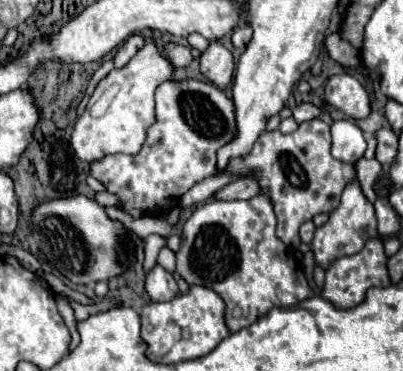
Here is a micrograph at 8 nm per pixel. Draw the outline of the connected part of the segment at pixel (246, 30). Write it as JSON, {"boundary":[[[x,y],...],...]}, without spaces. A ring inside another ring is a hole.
{"boundary":[[[240,24],[232,32],[232,44],[236,48],[244,48],[250,42],[250,38],[252,38],[252,28],[248,24]]]}

